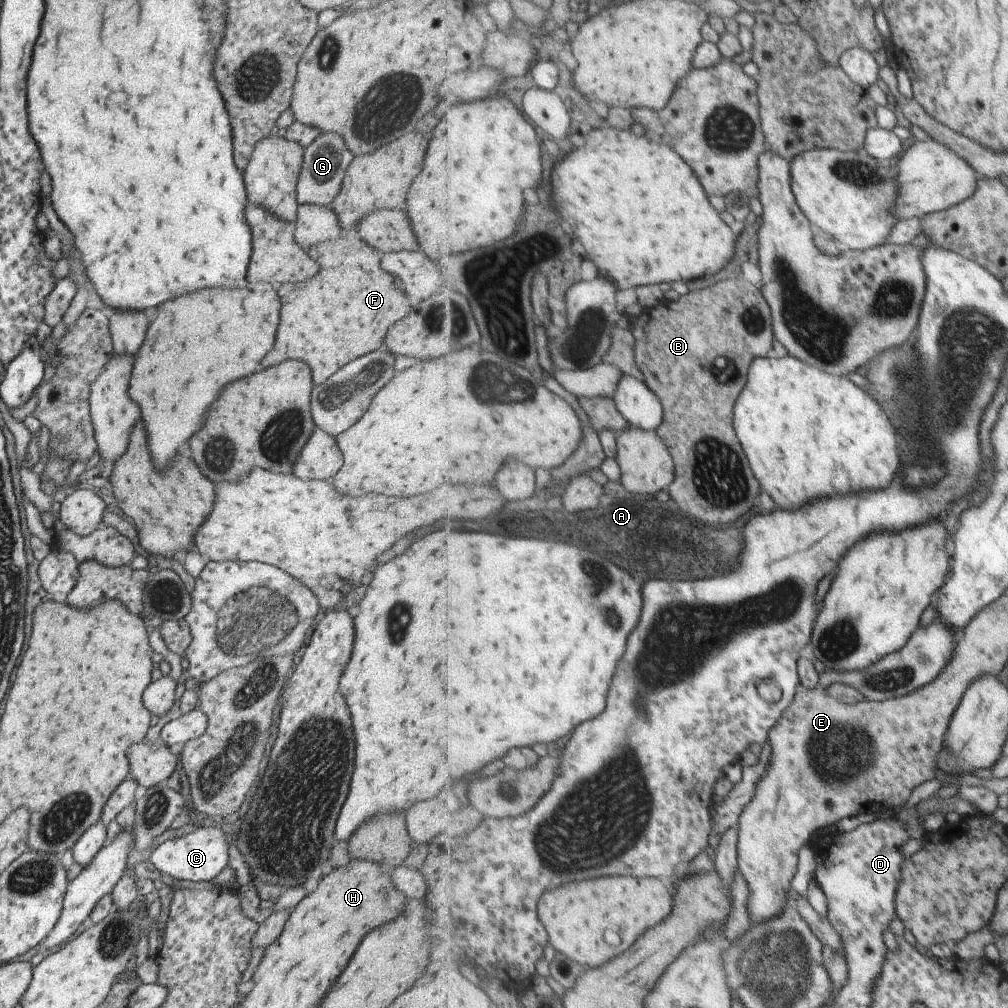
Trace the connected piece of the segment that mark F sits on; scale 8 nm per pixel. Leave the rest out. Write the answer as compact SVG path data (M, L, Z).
M353 236L319 242L309 248L309 256L319 264L319 272L311 280L279 286L279 300L281 300L279 326L275 332L273 348L261 360L261 368L273 366L287 358L301 360L307 366L311 362L311 380L313 380L313 384L318 385L325 382L345 362L379 348L387 328L393 322L401 320L409 312L409 302L393 286L393 278L379 270L379 256L365 242L361 242Z

